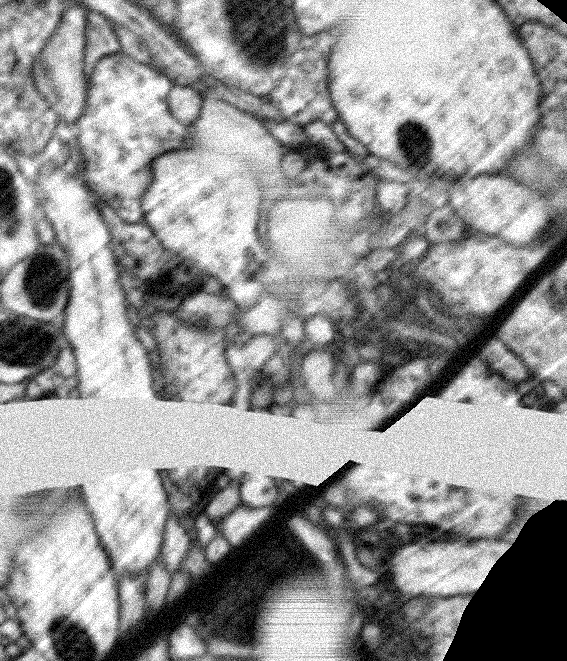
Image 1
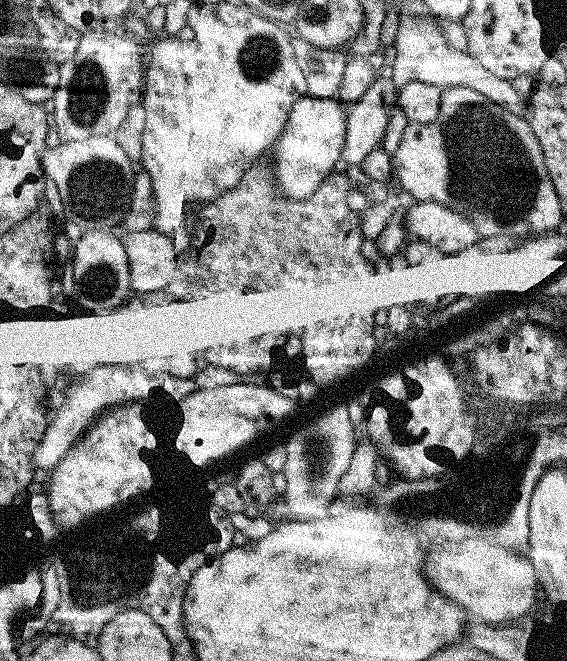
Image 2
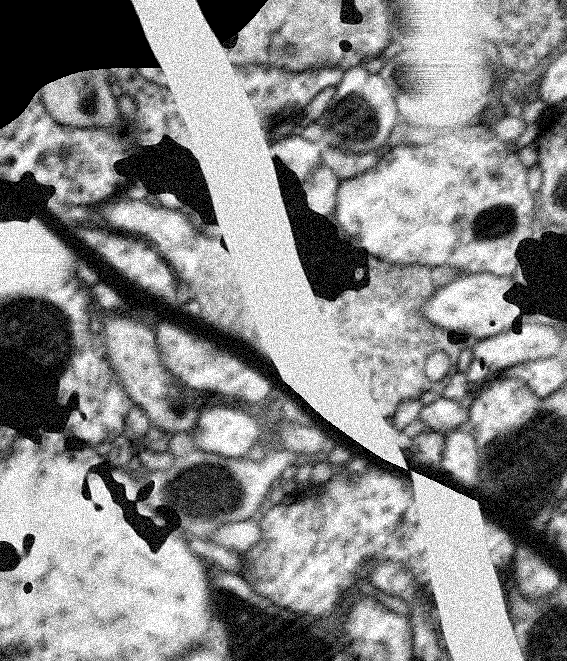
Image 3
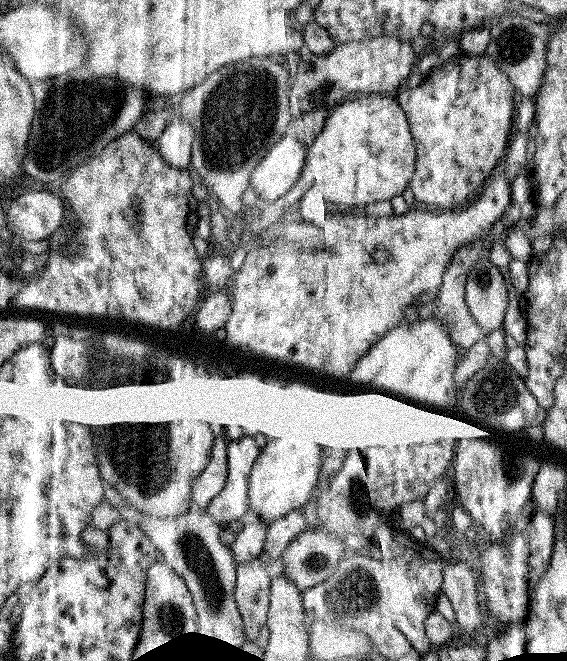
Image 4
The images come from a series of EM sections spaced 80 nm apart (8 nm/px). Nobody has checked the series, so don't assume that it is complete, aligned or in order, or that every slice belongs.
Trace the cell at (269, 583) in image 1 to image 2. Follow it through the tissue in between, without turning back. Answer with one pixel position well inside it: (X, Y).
(488, 164)

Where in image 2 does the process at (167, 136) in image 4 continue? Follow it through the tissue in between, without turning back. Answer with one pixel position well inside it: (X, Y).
(361, 475)

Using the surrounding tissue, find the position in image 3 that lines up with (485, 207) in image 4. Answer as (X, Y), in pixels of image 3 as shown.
(151, 227)

